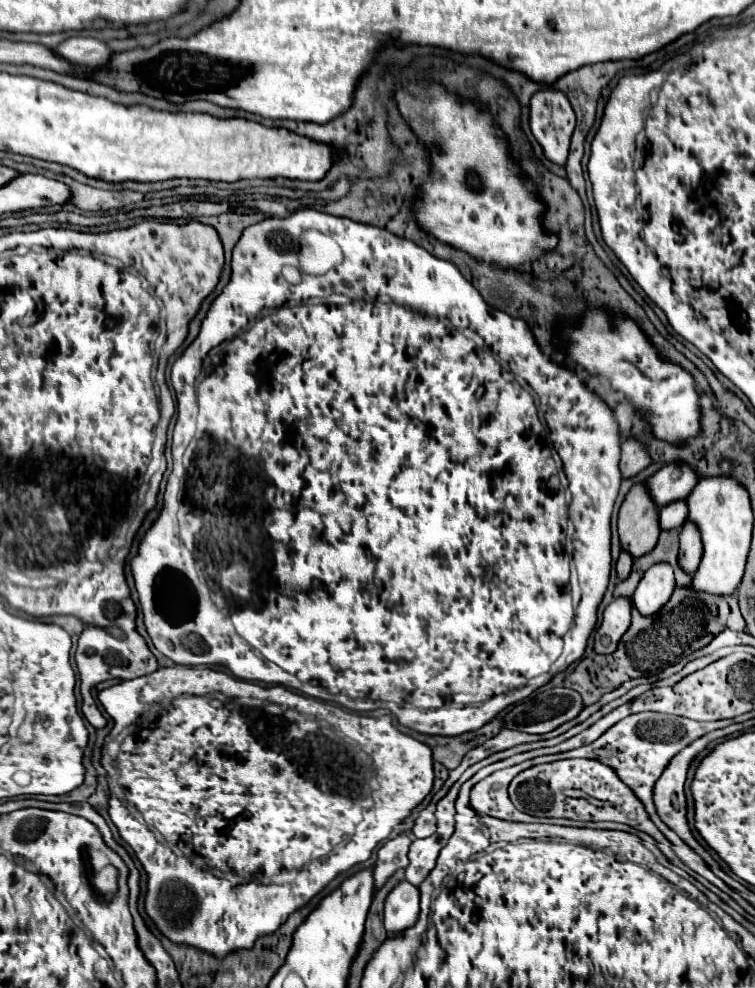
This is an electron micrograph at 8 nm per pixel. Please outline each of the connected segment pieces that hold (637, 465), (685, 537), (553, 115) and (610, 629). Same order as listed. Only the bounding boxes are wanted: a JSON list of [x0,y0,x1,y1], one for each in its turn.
[[620,437,652,477],[680,521,704,573],[530,89,576,165],[594,597,632,653]]

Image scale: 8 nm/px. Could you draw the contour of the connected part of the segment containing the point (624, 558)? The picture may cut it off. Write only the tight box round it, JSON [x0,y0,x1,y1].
[616,551,632,579]

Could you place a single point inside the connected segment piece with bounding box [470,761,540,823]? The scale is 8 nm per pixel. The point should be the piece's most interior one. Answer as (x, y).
(490, 796)

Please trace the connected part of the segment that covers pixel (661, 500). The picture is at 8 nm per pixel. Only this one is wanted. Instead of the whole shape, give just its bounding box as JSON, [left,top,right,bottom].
[646,463,696,507]

